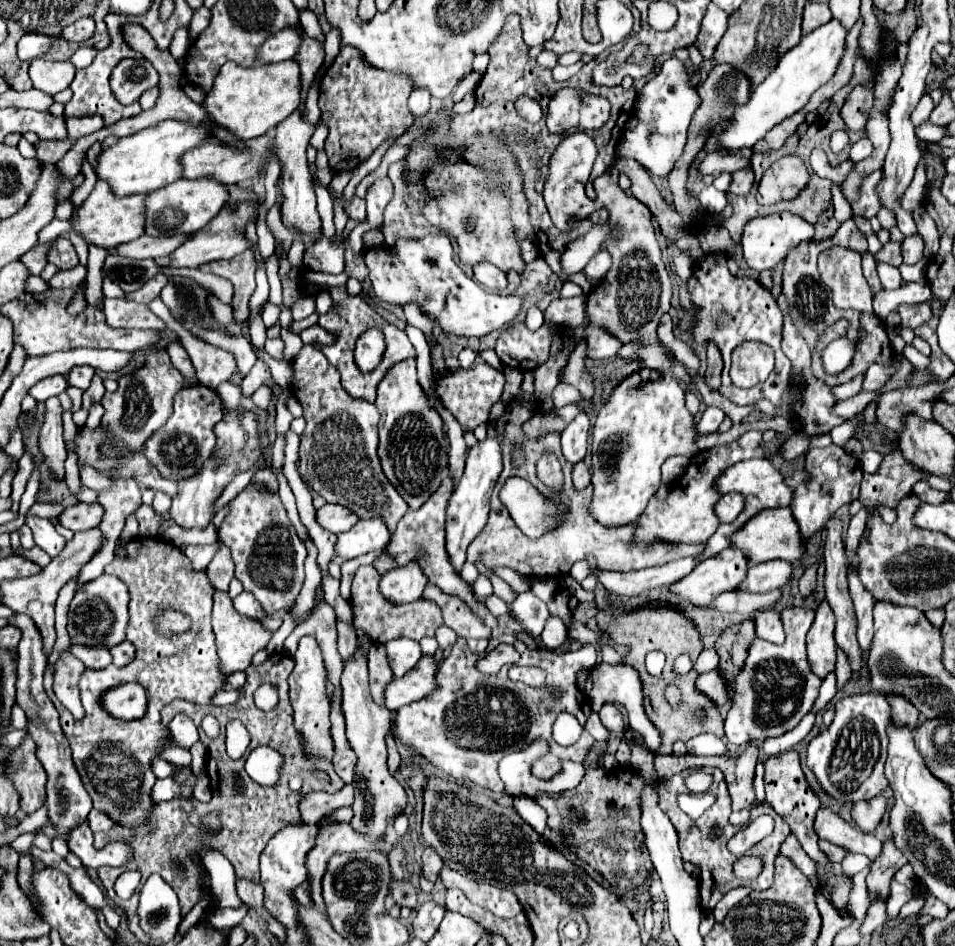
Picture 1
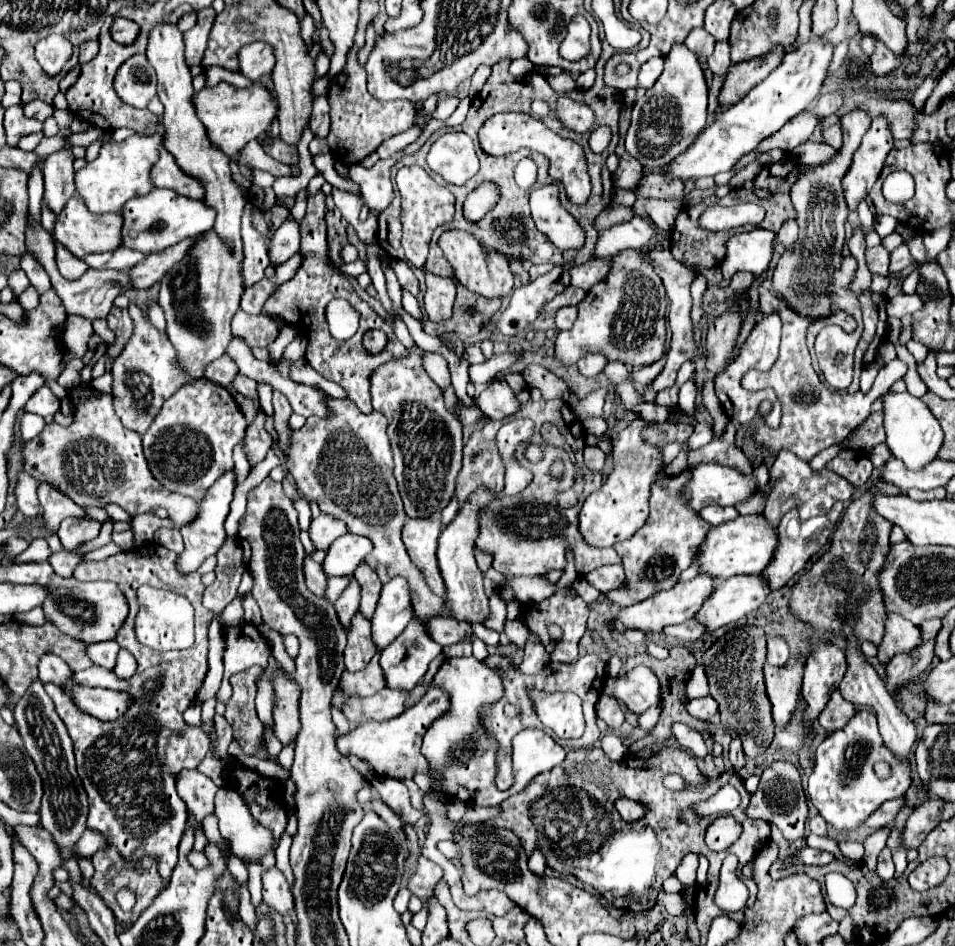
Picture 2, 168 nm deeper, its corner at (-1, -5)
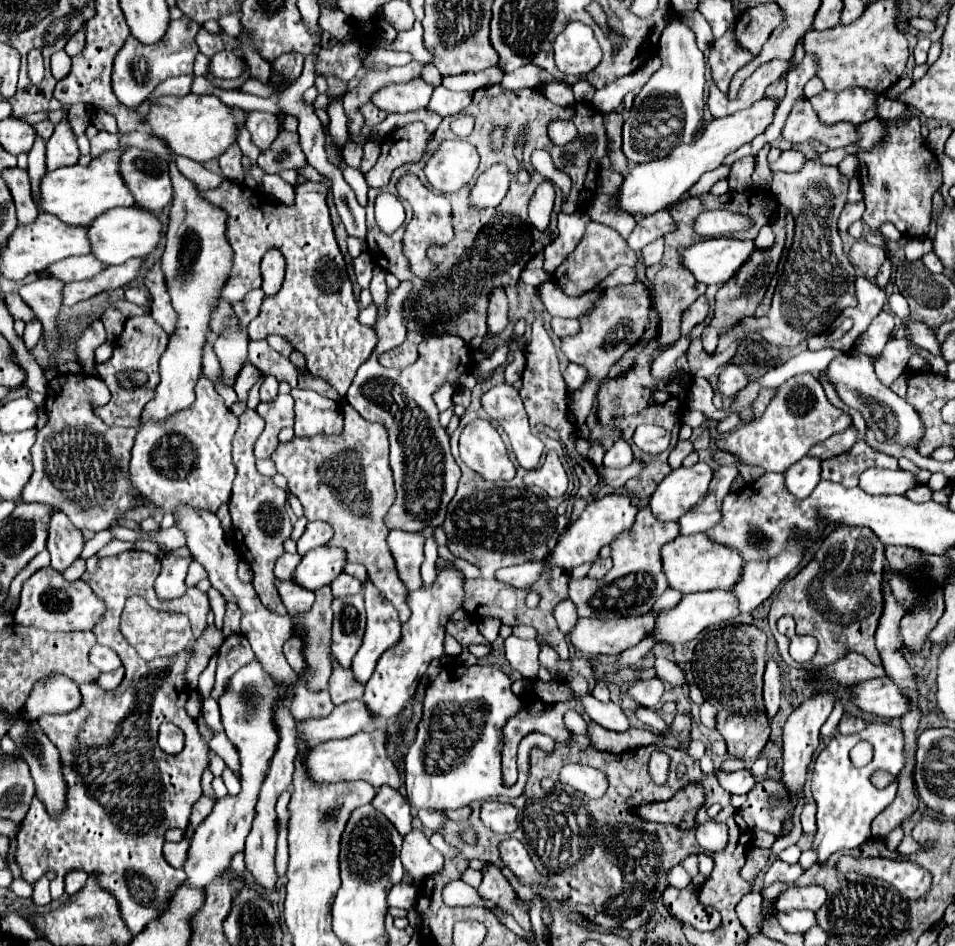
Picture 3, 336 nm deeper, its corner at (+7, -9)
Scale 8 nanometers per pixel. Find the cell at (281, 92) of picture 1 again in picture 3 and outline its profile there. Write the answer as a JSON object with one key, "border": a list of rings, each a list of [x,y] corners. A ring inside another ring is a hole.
{"border":[[[158,96],[148,100],[148,114],[144,118],[150,126],[150,136],[168,144],[174,154],[182,154],[194,162],[208,162],[224,154],[224,150],[236,142],[240,126],[246,122],[246,112],[240,108],[228,108],[216,96]]]}

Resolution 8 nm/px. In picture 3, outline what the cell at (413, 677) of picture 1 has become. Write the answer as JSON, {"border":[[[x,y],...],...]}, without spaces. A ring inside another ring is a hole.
{"border":[[[350,700],[332,710],[324,718],[308,718],[298,722],[296,738],[298,742],[318,744],[336,738],[348,738],[360,730],[374,728],[374,718],[368,714],[368,708],[360,700]]]}

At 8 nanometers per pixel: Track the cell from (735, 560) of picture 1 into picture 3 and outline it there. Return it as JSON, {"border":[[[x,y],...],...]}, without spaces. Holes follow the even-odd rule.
{"border":[[[648,612],[640,618],[614,618],[614,620],[596,620],[580,618],[570,630],[570,644],[590,656],[618,656],[624,650],[636,646],[644,634],[654,628],[654,612]]]}

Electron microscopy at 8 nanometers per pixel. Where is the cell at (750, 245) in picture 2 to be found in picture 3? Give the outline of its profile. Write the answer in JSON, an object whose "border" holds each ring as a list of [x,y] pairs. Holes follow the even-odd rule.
{"border":[[[706,238],[692,246],[680,248],[680,264],[690,270],[690,274],[710,286],[724,284],[728,278],[736,274],[736,270],[750,258],[754,252],[752,240],[736,240],[736,238]]]}

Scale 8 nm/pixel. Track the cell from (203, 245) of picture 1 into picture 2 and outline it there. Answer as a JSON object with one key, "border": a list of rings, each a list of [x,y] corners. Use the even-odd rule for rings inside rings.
{"border":[[[186,238],[184,242],[178,242],[176,246],[170,246],[164,252],[156,252],[156,254],[148,254],[146,260],[142,260],[140,264],[136,264],[130,270],[130,278],[132,278],[132,286],[134,288],[150,288],[152,284],[160,282],[164,278],[164,274],[184,258],[184,254],[188,254],[188,250],[192,250],[192,246],[198,242],[200,238]]]}

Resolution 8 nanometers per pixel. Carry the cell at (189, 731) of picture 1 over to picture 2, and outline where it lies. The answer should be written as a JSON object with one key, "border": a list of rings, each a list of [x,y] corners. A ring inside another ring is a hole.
{"border":[[[194,700],[192,706],[184,712],[184,720],[186,720],[188,726],[200,726],[202,724],[200,722],[200,702],[198,700]]]}

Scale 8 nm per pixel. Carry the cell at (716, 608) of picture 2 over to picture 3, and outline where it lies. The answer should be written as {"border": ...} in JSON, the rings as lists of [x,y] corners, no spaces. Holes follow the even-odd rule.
{"border":[[[712,590],[712,592],[696,592],[696,594],[684,594],[682,600],[658,614],[656,618],[656,626],[654,630],[650,632],[654,636],[656,642],[664,642],[664,644],[684,644],[692,638],[696,638],[706,626],[712,626],[716,622],[726,622],[730,618],[736,618],[740,614],[738,610],[738,604],[736,604],[736,598],[730,590]]]}

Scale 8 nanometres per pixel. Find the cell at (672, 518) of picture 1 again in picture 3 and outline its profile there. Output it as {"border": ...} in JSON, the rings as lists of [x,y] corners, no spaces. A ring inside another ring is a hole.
{"border":[[[644,506],[636,522],[624,534],[618,534],[612,540],[612,560],[614,566],[610,572],[600,580],[584,578],[570,578],[568,582],[568,598],[576,604],[576,612],[580,618],[628,618],[628,616],[642,616],[652,610],[658,596],[668,588],[660,548],[666,542],[672,542],[680,534],[678,522],[660,522],[654,518],[648,506]]]}

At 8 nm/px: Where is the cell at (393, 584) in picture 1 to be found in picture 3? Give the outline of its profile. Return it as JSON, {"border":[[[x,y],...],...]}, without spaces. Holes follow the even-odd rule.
{"border":[[[370,580],[364,584],[364,602],[368,612],[368,626],[364,642],[350,666],[356,682],[360,684],[368,682],[368,678],[374,674],[378,658],[400,638],[400,620],[396,608],[376,590]]]}

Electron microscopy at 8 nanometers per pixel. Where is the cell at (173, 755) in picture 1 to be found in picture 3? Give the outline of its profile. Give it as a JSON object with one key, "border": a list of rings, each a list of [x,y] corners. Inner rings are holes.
{"border":[[[202,796],[202,798],[196,802],[196,806],[192,808],[190,824],[188,824],[186,832],[184,832],[184,840],[190,840],[190,838],[192,838],[196,826],[198,826],[198,824],[212,812],[212,806],[214,806],[214,800],[210,800],[210,798],[206,798],[206,796]]]}

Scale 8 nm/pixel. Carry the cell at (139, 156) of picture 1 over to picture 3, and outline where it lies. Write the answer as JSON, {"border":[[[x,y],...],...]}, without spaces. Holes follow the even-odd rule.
{"border":[[[106,152],[94,158],[88,166],[66,166],[46,172],[40,180],[38,208],[46,214],[56,214],[68,226],[88,226],[94,218],[116,206],[132,206],[134,198],[122,176],[118,174],[118,160],[122,152]]]}

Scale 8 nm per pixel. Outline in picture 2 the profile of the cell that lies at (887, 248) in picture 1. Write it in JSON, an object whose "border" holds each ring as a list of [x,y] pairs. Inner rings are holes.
{"border":[[[876,246],[876,248],[866,250],[866,262],[868,262],[868,268],[870,268],[872,272],[882,274],[882,276],[888,276],[890,252],[888,252],[884,246]]]}

